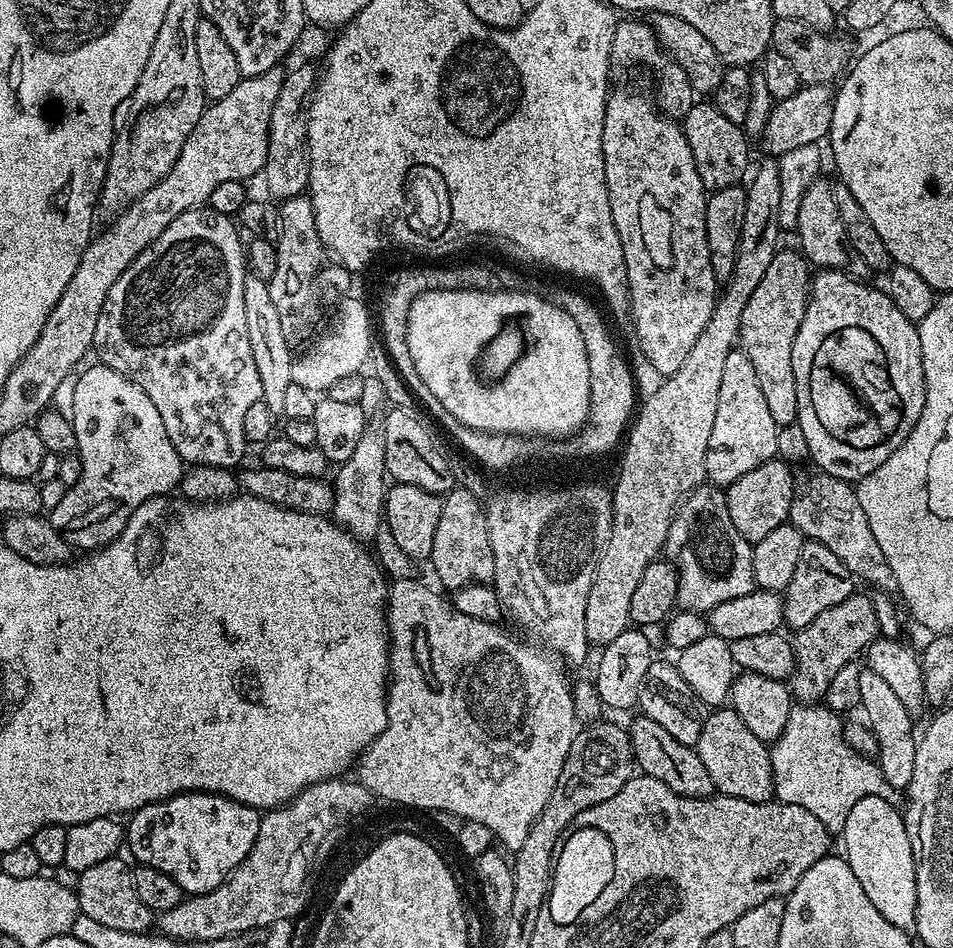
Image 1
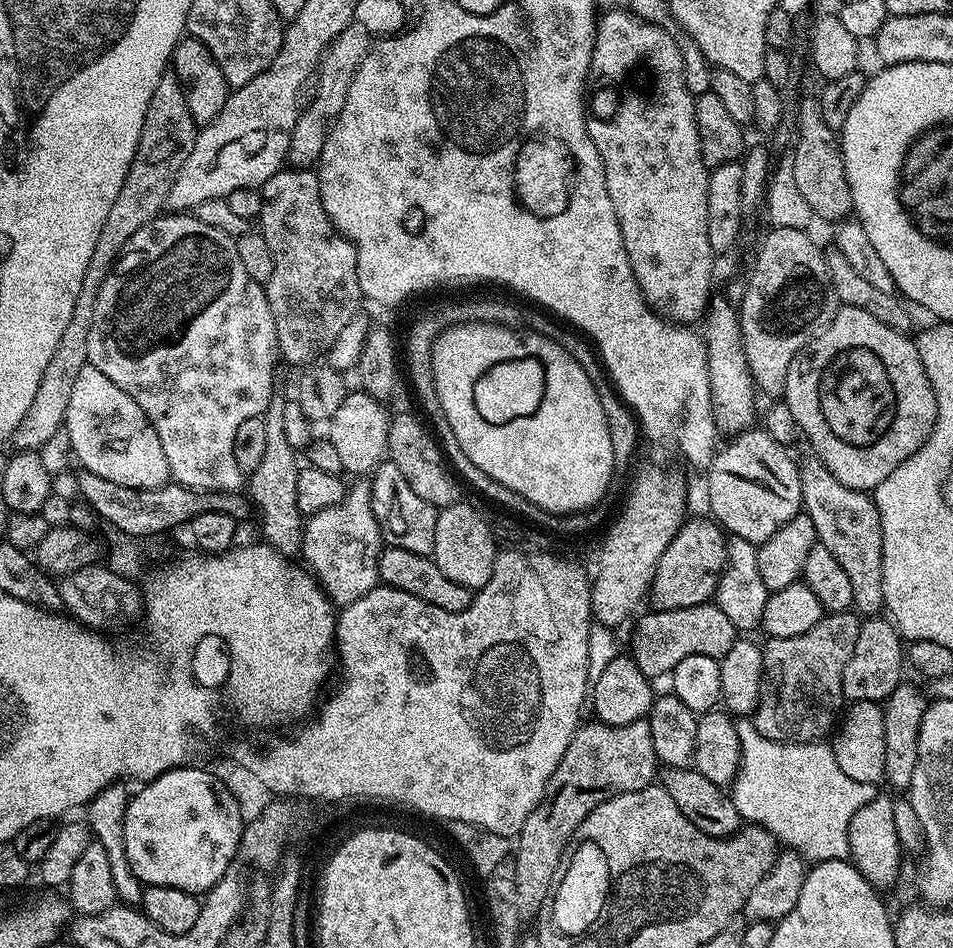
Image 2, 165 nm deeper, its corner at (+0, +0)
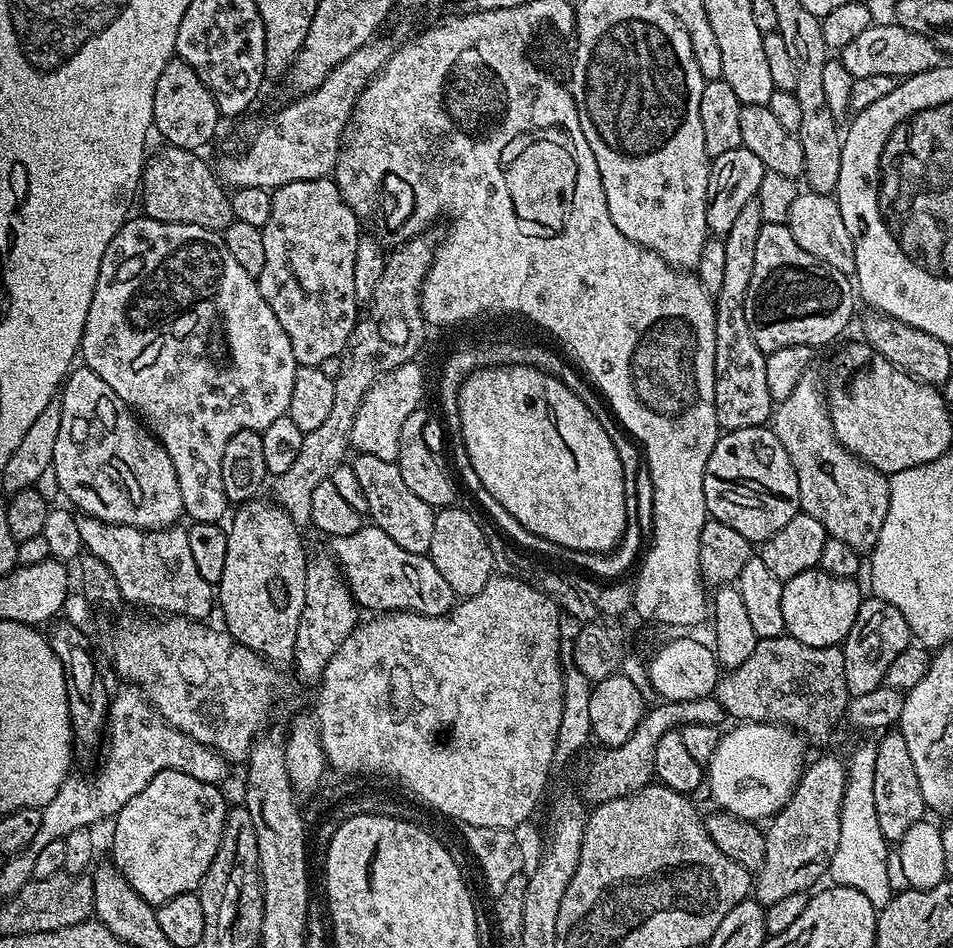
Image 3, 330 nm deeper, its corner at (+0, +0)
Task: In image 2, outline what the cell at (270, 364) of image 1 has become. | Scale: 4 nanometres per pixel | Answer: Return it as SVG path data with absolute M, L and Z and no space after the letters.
M273 395L267 412L264 413L266 422L266 451L258 470L250 473L246 480L246 495L254 507L254 512L260 515L260 532L265 541L278 552L294 554L300 552L302 539L302 517L298 510L298 474L301 465L296 464L298 450L290 446L286 438L286 418L284 417L285 397Z

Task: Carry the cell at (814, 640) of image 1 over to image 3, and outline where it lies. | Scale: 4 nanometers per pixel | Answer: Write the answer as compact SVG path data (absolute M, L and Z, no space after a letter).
M787 634L757 639L754 654L742 662L742 666L731 669L719 681L718 699L724 705L724 711L733 721L750 724L783 724L793 730L799 730L809 741L824 740L836 728L836 723L848 711L849 694L846 686L846 666L844 649L819 648L806 646Z

